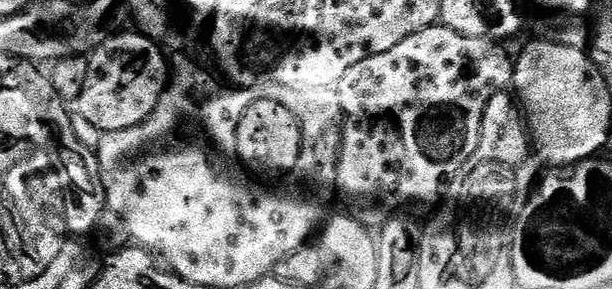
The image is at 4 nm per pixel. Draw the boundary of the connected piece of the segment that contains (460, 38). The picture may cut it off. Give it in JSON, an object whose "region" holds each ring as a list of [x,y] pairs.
{"region":[[[435,25],[424,29],[420,33],[412,33],[400,45],[388,49],[388,53],[376,53],[367,55],[360,65],[352,65],[348,73],[338,83],[336,88],[340,97],[344,126],[342,128],[342,151],[338,154],[338,182],[337,190],[346,194],[350,202],[349,214],[353,215],[371,229],[380,229],[388,220],[393,219],[409,203],[434,203],[437,204],[443,198],[452,177],[457,176],[466,166],[466,162],[476,153],[476,145],[480,145],[480,125],[484,121],[484,109],[488,105],[491,95],[497,91],[509,88],[514,82],[514,63],[506,56],[505,46],[499,45],[493,39],[477,39],[456,33],[452,29],[441,25]]]}

